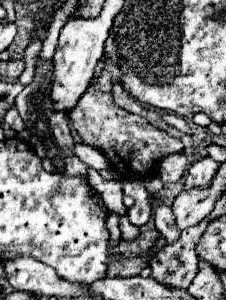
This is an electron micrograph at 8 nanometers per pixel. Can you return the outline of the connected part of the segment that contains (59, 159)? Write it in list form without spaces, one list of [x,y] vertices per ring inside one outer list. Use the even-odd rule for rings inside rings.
[[[38,57],[36,65],[36,75],[34,81],[22,89],[22,93],[16,97],[16,111],[20,113],[22,121],[26,123],[26,131],[32,135],[30,145],[34,147],[34,153],[42,159],[42,165],[46,171],[52,173],[62,173],[62,175],[88,175],[88,167],[74,155],[74,139],[70,135],[68,119],[64,113],[54,111],[52,101],[50,101],[50,91],[52,91],[52,61],[42,61]]]

